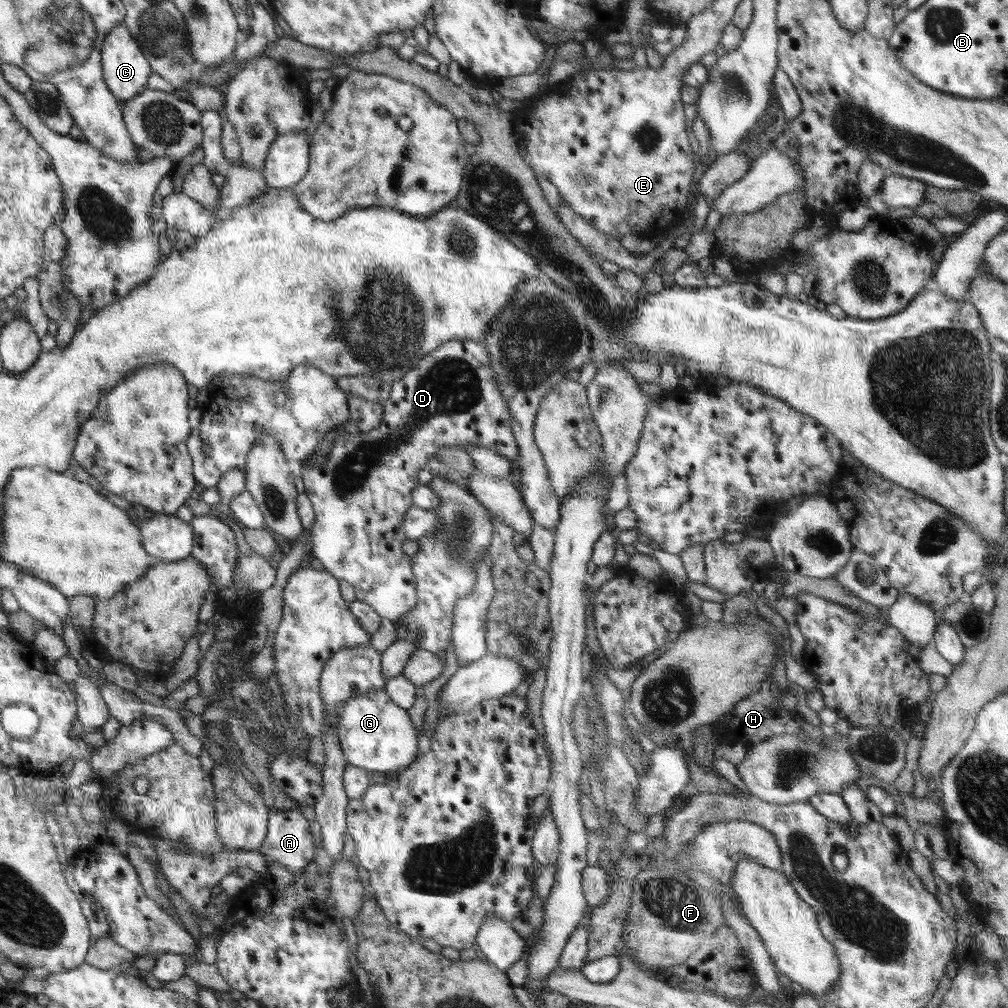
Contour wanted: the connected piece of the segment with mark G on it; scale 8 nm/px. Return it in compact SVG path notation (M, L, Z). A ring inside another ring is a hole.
M384 687L345 701L337 727L339 744L348 764L371 773L403 770L413 763L420 755L417 753L418 733L407 710L391 699Z

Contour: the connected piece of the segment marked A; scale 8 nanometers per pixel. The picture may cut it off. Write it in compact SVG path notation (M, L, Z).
M300 809L293 811L270 811L269 834L258 854L266 860L266 870L270 862L282 864L292 875L303 874L304 866L312 860L314 842L310 834L308 820L300 814Z

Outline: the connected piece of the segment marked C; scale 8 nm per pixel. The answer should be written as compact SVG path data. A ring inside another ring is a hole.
M118 23L105 38L104 46L101 48L101 63L104 65L104 78L112 96L120 102L128 102L142 93L142 88L146 86L148 76L152 74L152 68L138 43L134 40L131 32L124 26L124 23Z

